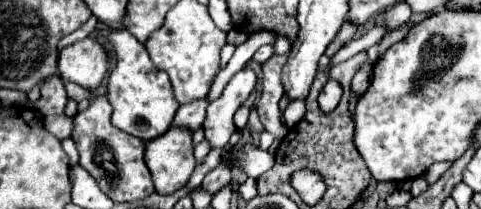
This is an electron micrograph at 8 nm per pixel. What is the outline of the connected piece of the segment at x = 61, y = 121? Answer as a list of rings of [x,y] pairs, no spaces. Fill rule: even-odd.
[[[47,116],[45,118],[45,126],[47,126],[47,130],[53,136],[57,136],[59,140],[63,140],[63,138],[69,138],[71,136],[73,118],[67,118],[67,116]]]

